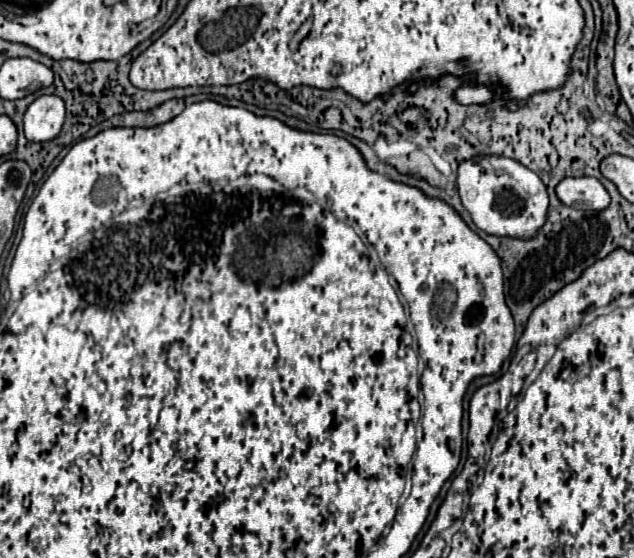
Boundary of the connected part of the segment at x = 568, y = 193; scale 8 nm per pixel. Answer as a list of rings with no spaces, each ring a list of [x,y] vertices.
[[[591,176],[563,178],[555,186],[555,194],[565,206],[579,210],[603,210],[609,206],[607,190],[597,178]]]

